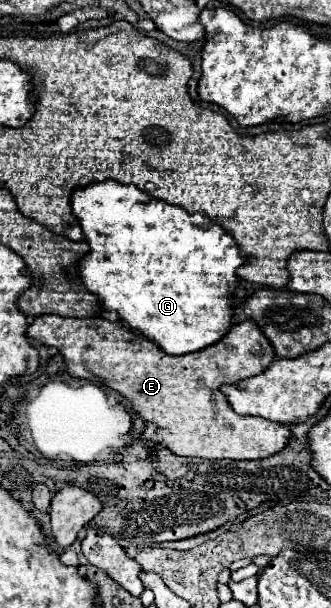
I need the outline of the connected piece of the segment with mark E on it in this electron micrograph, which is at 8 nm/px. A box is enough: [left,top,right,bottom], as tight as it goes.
[27,314,291,460]

